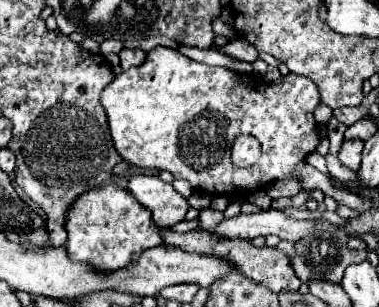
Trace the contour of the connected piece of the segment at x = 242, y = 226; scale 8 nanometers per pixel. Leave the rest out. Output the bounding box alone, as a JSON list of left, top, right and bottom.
[213,209,319,241]

